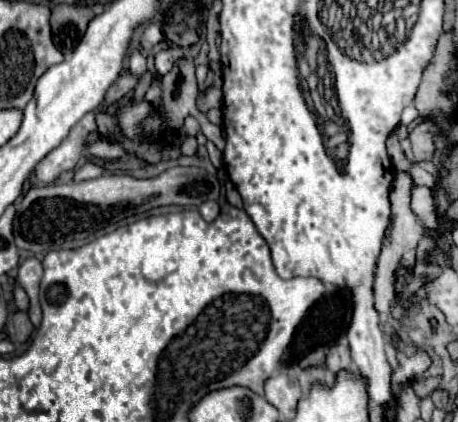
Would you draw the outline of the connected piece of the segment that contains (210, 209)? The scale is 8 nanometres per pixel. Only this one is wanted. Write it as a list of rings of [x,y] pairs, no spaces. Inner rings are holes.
[[[205,201],[205,203],[199,207],[199,213],[201,213],[201,217],[203,217],[207,223],[211,223],[211,221],[219,215],[219,205],[217,205],[215,201]]]

